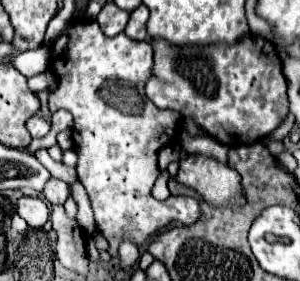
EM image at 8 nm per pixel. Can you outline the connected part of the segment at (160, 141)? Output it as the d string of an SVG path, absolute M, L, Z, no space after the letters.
M74 18L52 44L48 70L58 80L58 88L52 100L48 100L48 108L50 112L68 110L74 116L74 128L76 128L74 150L78 152L78 166L76 166L78 180L84 184L90 196L96 228L110 244L108 254L112 258L118 256L118 244L124 236L132 238L136 244L142 244L144 240L148 240L150 234L158 232L170 222L180 222L186 226L194 224L202 214L198 199L173 195L164 201L152 198L152 186L160 172L158 150L174 142L176 130L182 124L182 116L178 112L156 108L144 94L144 84L150 78L150 70L152 70L152 46L148 42L126 38L124 32L120 32L114 38L108 38L104 36L96 20Z

